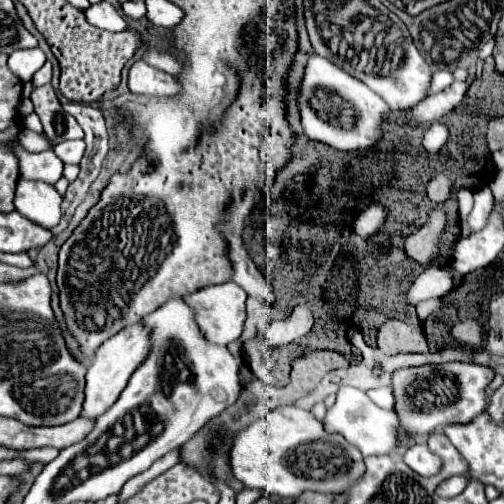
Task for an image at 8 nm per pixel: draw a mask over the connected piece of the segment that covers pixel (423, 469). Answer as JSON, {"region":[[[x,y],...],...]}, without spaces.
{"region":[[[412,445],[404,453],[404,463],[418,475],[430,477],[440,471],[440,459],[428,451],[426,445]]]}

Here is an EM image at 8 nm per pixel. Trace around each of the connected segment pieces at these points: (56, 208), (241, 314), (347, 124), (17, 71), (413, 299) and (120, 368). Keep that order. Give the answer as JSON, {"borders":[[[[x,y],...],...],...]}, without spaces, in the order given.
{"borders":[[[[20,181],[16,187],[14,205],[30,221],[52,229],[60,223],[62,217],[62,195],[56,191],[54,185],[42,181]]],[[[226,281],[220,285],[208,285],[198,289],[196,293],[188,295],[188,301],[194,303],[194,307],[198,309],[196,321],[204,331],[204,335],[218,345],[228,345],[230,341],[238,339],[242,333],[242,323],[246,319],[246,297],[248,295],[240,285],[236,285],[234,281]]],[[[312,55],[304,67],[298,109],[304,135],[340,151],[374,145],[374,141],[382,133],[382,127],[386,125],[382,117],[390,111],[390,107],[362,81],[354,79],[352,75],[344,73],[340,67],[318,55]]],[[[40,47],[18,49],[8,57],[8,67],[16,77],[20,77],[26,83],[44,65],[44,61],[46,61],[46,55]]],[[[430,265],[422,271],[422,275],[414,281],[412,289],[408,291],[408,303],[418,305],[422,299],[430,297],[442,297],[448,291],[452,291],[452,281],[450,281],[450,269],[448,267],[438,267]]],[[[128,325],[122,331],[118,331],[114,337],[110,337],[108,341],[104,341],[92,361],[88,363],[88,371],[86,371],[86,389],[84,389],[84,405],[82,405],[82,415],[84,419],[96,419],[102,413],[106,413],[112,405],[114,399],[118,399],[118,395],[122,393],[122,389],[128,383],[128,377],[132,375],[132,371],[136,369],[136,365],[140,365],[150,349],[150,341],[148,341],[148,331],[140,325]]]]}

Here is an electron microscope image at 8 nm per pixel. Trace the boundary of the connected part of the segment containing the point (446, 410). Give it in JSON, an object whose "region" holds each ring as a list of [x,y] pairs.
{"region":[[[446,363],[408,367],[394,373],[396,413],[408,435],[432,433],[438,427],[450,423],[466,423],[486,409],[484,389],[492,381],[494,373],[488,367],[476,363]]]}

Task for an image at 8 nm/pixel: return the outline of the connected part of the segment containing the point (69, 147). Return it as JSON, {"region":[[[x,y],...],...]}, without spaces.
{"region":[[[82,139],[78,141],[64,141],[57,144],[54,148],[56,155],[64,161],[64,163],[80,163],[82,155],[86,153],[86,143],[82,143]]]}

